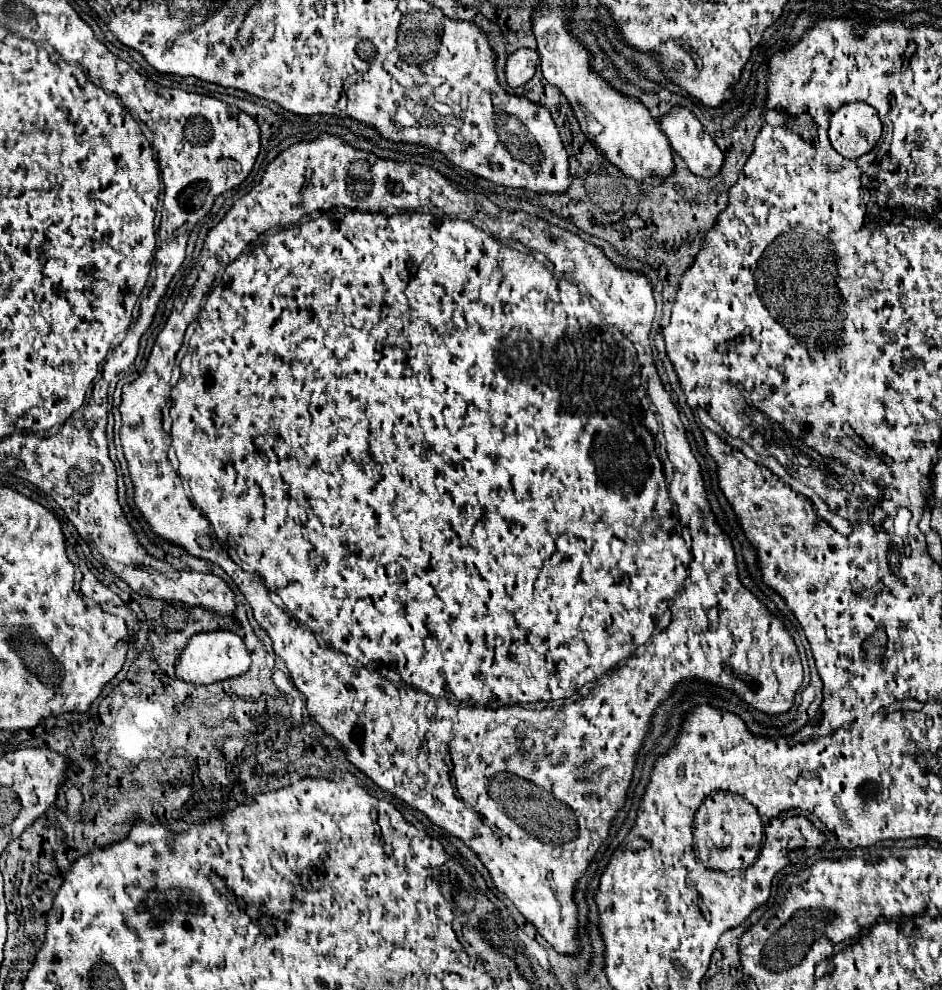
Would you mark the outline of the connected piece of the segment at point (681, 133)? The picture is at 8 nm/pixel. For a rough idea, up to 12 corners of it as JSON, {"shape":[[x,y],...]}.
{"shape":[[691,111],[659,121],[693,175],[719,175],[723,153]]}

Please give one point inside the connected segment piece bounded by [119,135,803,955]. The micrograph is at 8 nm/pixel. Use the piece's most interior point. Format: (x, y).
(368, 415)

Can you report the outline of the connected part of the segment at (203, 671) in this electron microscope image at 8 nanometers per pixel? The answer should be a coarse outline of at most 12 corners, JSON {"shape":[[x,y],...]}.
{"shape":[[239,635],[191,637],[177,675],[187,683],[239,677],[251,657]]}

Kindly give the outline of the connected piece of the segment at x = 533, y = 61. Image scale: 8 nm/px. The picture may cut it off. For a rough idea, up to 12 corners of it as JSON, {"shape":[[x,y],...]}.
{"shape":[[517,49],[507,57],[509,87],[525,85],[537,67],[537,51]]}

